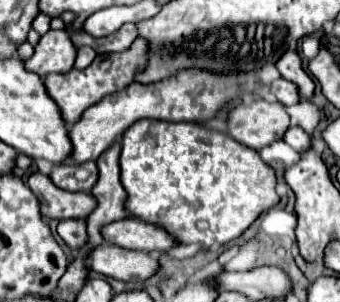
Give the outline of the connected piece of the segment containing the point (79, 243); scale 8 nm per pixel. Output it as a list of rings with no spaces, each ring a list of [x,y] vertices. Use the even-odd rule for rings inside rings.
[[[62,220],[58,224],[58,234],[60,238],[66,242],[66,246],[76,252],[80,250],[86,240],[88,240],[88,234],[86,234],[86,220]]]

